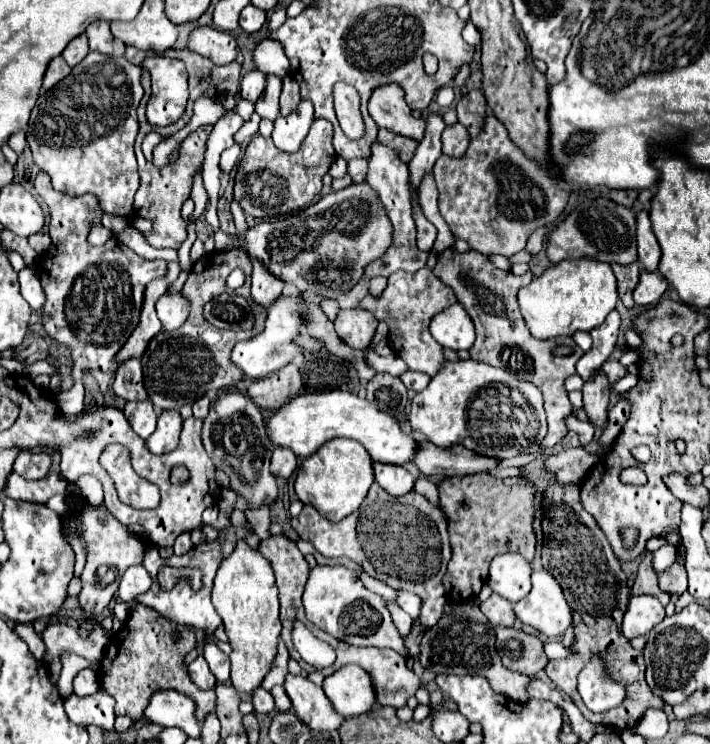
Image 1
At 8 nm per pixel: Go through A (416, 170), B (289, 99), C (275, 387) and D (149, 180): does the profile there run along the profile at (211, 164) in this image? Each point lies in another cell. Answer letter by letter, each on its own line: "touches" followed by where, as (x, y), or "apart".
A: apart
B: apart
C: apart
D: touches (205, 148)

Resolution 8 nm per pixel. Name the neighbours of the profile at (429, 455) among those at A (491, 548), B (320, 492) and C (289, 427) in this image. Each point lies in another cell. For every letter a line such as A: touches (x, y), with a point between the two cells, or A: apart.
A: touches (465, 475)
B: apart
C: touches (416, 453)

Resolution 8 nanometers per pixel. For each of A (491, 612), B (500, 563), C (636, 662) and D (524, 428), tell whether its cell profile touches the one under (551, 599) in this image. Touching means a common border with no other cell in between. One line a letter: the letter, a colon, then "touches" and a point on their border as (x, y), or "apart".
A: touches (514, 613)
B: touches (529, 590)
C: touches (562, 591)
D: apart

